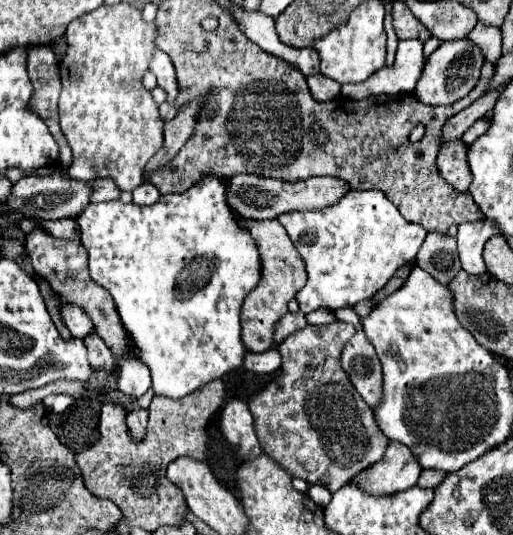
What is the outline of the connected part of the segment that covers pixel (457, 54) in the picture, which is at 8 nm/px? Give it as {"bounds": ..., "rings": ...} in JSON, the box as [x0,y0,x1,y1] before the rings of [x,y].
{"bounds":[414,38,484,106],"rings":[[[466,38],[456,40],[456,42],[440,42],[440,46],[432,52],[428,62],[424,64],[422,76],[414,88],[416,100],[420,100],[426,106],[454,104],[456,100],[464,98],[476,86],[482,64],[484,64],[484,56]]]}

